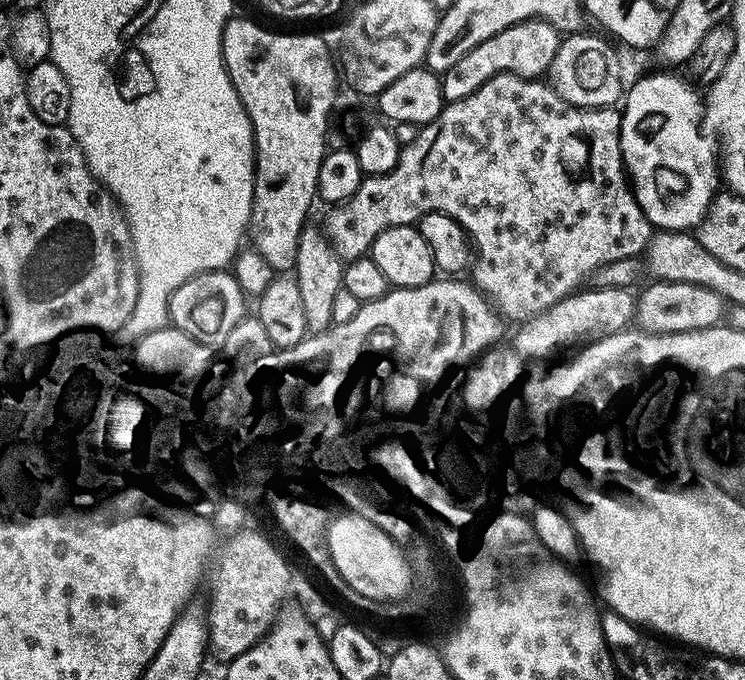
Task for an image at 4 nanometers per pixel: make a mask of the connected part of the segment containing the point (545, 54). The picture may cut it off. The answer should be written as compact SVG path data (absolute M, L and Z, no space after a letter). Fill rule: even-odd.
M545 20L518 22L498 34L494 34L494 38L486 38L486 42L474 46L474 50L470 50L470 54L466 54L460 61L454 62L454 66L450 66L450 70L442 73L445 101L451 102L466 98L470 94L474 94L474 90L486 86L486 82L490 82L490 78L503 72L529 78L543 77L554 62L555 55L558 54L561 39L562 33Z

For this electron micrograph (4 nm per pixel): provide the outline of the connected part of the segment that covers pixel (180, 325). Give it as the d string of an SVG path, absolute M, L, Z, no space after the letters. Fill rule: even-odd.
M225 269L203 272L188 279L171 296L168 315L171 325L190 334L198 342L213 350L227 345L229 334L247 315L246 293L232 275Z

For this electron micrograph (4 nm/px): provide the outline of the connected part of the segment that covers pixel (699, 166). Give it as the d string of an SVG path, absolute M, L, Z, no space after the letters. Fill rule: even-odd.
M664 70L668 72L652 72L649 76L644 76L632 89L630 87L627 89L626 95L622 100L622 111L618 116L618 123L620 125L620 156L624 159L623 171L632 179L632 184L630 184L630 191L635 194L638 206L646 214L646 218L652 223L653 229L656 230L667 230L670 232L687 232L689 230L695 229L697 224L702 222L704 215L708 213L708 207L712 204L712 199L718 195L718 189L722 184L722 168L718 163L718 144L711 135L704 136L704 132L700 129L700 120L705 119L706 108L702 103L702 96L696 93L696 88L692 84L687 84L680 76L675 76L675 71Z

